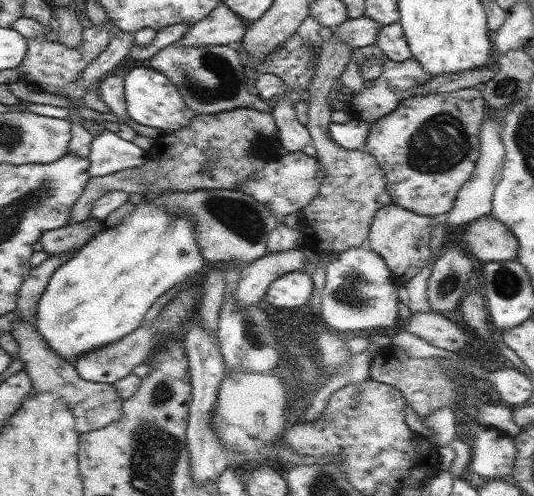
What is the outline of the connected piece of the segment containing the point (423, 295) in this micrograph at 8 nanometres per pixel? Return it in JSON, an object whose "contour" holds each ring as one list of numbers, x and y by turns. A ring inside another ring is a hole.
{"contour":[[433,260,427,262,427,266,413,276,409,282,398,284,399,301,409,307,410,313,425,313,431,309,427,301,427,285,433,266]]}

